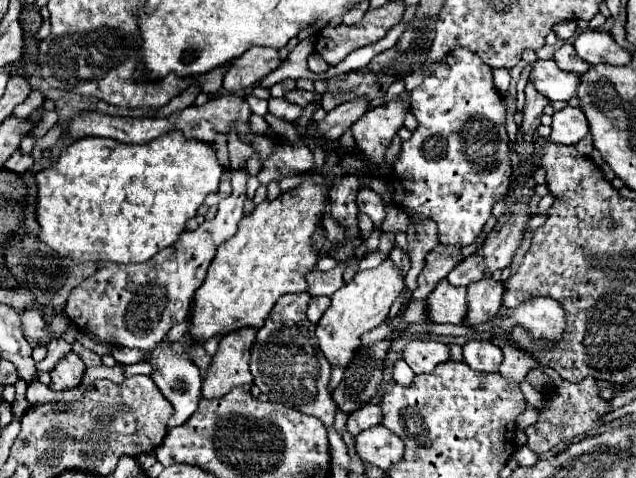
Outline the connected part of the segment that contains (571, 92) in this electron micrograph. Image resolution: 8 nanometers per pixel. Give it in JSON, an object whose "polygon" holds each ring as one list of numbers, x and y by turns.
{"polygon":[[535,60,529,80,533,80,537,92,549,100,571,100,577,96,581,74,567,74,567,70,557,70,557,62,553,60]]}

